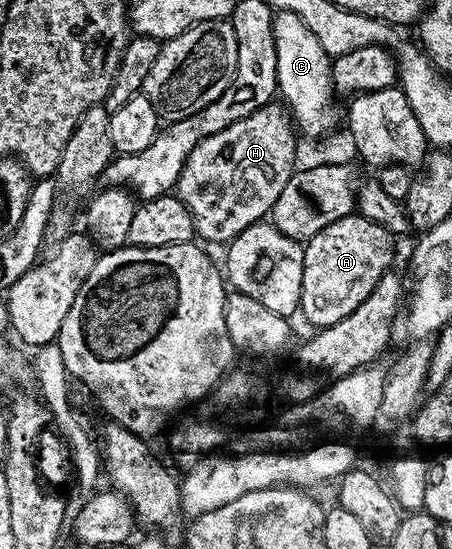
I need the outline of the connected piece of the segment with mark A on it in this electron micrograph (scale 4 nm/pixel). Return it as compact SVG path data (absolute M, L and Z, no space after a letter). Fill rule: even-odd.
M359 214L338 218L318 230L318 234L304 244L299 315L304 315L313 324L311 327L319 330L342 322L346 314L354 314L393 267L392 255L396 248L392 240L393 233L387 228Z

